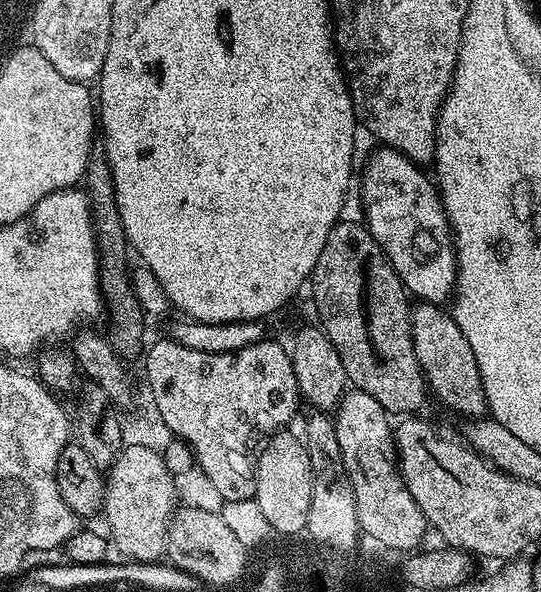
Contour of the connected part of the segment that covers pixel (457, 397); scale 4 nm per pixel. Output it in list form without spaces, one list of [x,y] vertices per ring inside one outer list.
[[[418,301],[411,309],[411,336],[413,337],[413,343],[415,344],[415,360],[419,360],[419,368],[425,374],[425,380],[428,389],[446,406],[449,410],[454,410],[457,414],[462,414],[463,417],[469,418],[465,420],[477,420],[482,417],[488,411],[489,405],[485,399],[485,393],[483,392],[483,380],[479,376],[479,364],[475,364],[475,352],[471,352],[471,344],[467,344],[467,336],[463,336],[463,332],[459,332],[459,324],[455,324],[452,313],[448,309],[442,308],[440,305],[432,302]]]

